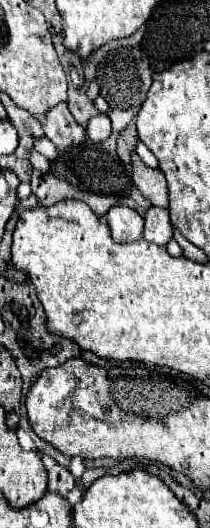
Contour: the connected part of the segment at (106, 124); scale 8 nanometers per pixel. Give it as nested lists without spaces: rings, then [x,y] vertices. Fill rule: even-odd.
[[[98,114],[88,120],[88,134],[92,142],[104,142],[112,132],[110,118],[106,114]]]

